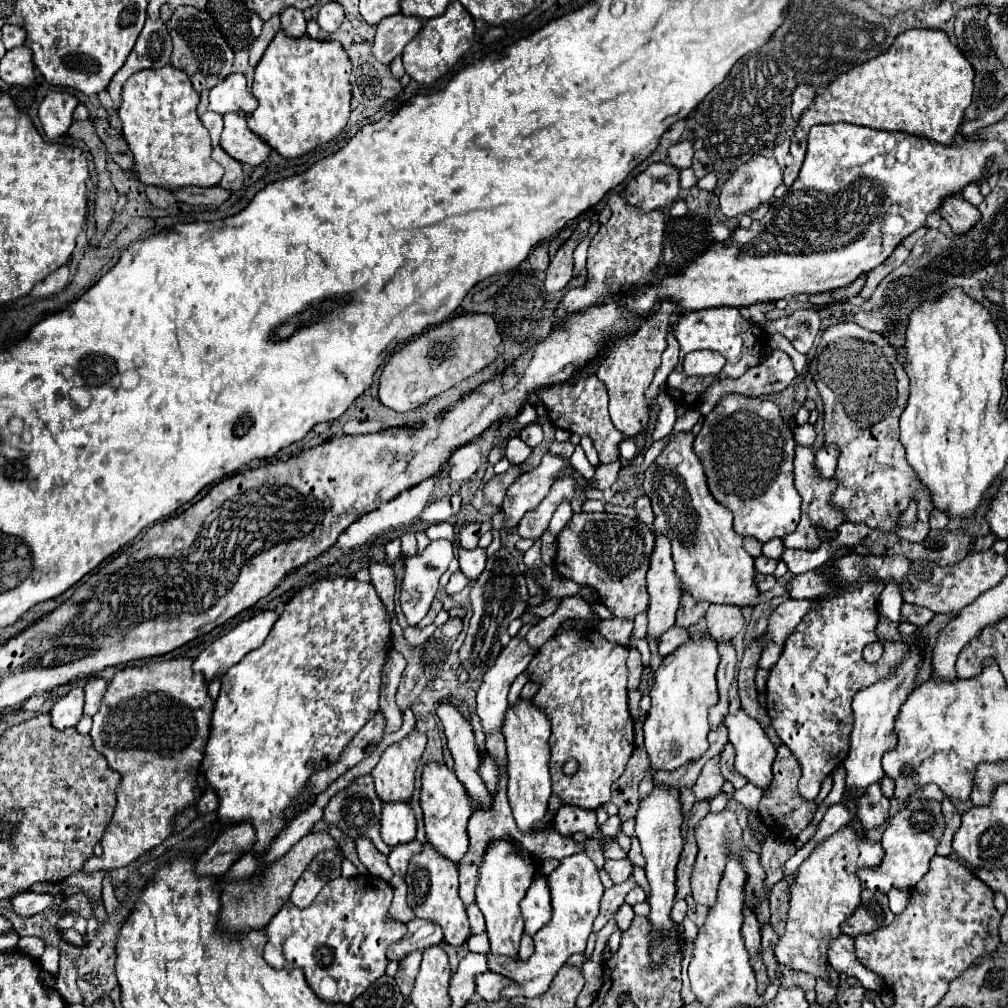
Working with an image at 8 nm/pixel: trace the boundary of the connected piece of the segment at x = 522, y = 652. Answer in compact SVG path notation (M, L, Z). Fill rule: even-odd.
M519 634L517 636L511 636L511 642L507 646L501 648L501 654L497 656L495 664L485 672L483 680L481 680L481 686L477 690L477 714L481 716L481 722L483 722L483 728L485 732L497 728L501 730L503 728L503 720L505 720L505 710L507 710L507 694L509 694L509 686L513 684L513 680L525 672L525 668L529 666L529 662L537 656L537 648L531 648L525 638L521 638Z

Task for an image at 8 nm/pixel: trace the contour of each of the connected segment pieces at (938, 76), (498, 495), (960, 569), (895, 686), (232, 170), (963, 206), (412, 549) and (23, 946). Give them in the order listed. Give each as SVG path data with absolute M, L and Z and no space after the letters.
M909 30L899 34L885 54L835 78L801 114L789 148L793 164L785 168L783 184L791 186L797 178L807 150L807 134L815 124L843 120L857 126L909 132L941 144L951 144L959 124L963 122L963 112L971 104L973 76L973 66L969 66L961 50L949 42L945 32Z
M511 466L505 474L499 474L499 476L495 476L493 480L489 480L489 482L483 486L485 498L487 498L491 504L501 506L501 502L503 502L503 498L505 498L505 490L517 480L517 476L519 476L519 468L517 468L517 466Z
M987 550L987 552L973 552L965 560L957 562L953 566L933 564L933 576L927 582L919 582L915 578L915 566L909 570L909 574L905 576L905 582L901 588L903 600L909 604L915 604L915 606L925 606L925 608L933 610L935 614L947 614L947 612L961 612L979 594L997 586L1003 580L1003 576L1007 574L1007 560L1005 560L1005 556L999 556L997 552Z
M921 640L909 642L909 650L905 652L903 660L897 664L895 672L889 678L883 678L875 682L873 686L867 686L859 690L853 698L853 716L855 716L855 728L851 734L851 750L849 756L845 758L845 770L847 770L847 788L855 788L853 796L861 796L865 788L873 782L879 782L885 772L881 768L881 758L887 750L897 746L897 734L895 734L895 716L899 714L901 704L907 700L907 694L915 686L917 670L923 660L923 650L925 644Z
M221 146L213 148L213 160L219 162L225 170L225 176L221 178L219 186L227 188L227 190L241 190L243 188L243 170L241 164L237 160L233 160L229 154L225 154L221 150Z
M951 196L939 206L937 212L949 222L955 234L967 234L981 220L981 212L961 196Z
M413 532L401 534L401 550L407 552L407 556L417 554L417 540L415 540L415 534Z
M25 936L19 940L19 950L33 958L41 958L41 954L45 950L45 940L37 938L37 936Z

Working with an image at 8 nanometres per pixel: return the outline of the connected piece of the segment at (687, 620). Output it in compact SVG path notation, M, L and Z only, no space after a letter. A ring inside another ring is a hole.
M683 592L683 596L681 596L681 606L679 606L679 610L677 610L677 620L675 620L675 624L689 628L689 626L695 624L699 618L703 618L703 614L705 614L705 610L709 608L709 604L711 604L711 602L697 602L691 594Z

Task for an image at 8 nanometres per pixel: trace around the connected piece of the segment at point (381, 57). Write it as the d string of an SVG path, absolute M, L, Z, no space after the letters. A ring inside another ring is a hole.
M389 16L377 26L375 42L373 42L373 56L381 64L391 64L395 56L401 56L403 46L415 38L415 34L421 30L423 20L417 16Z

